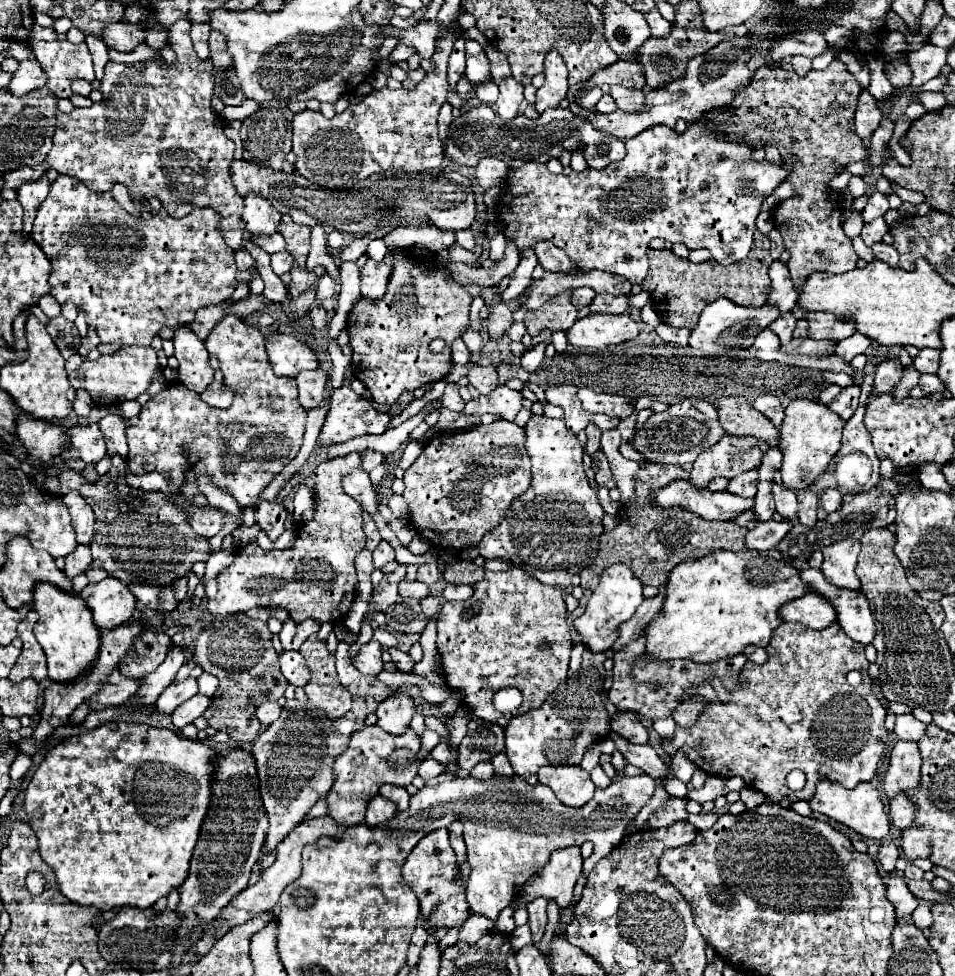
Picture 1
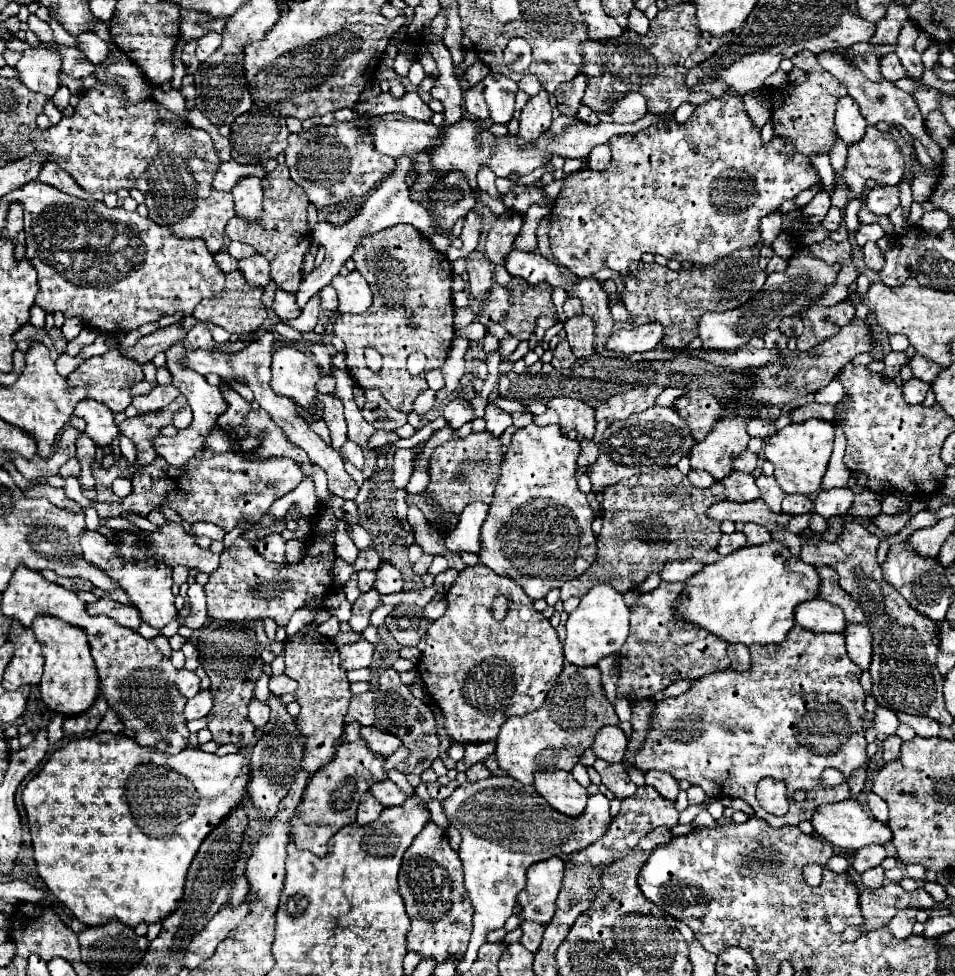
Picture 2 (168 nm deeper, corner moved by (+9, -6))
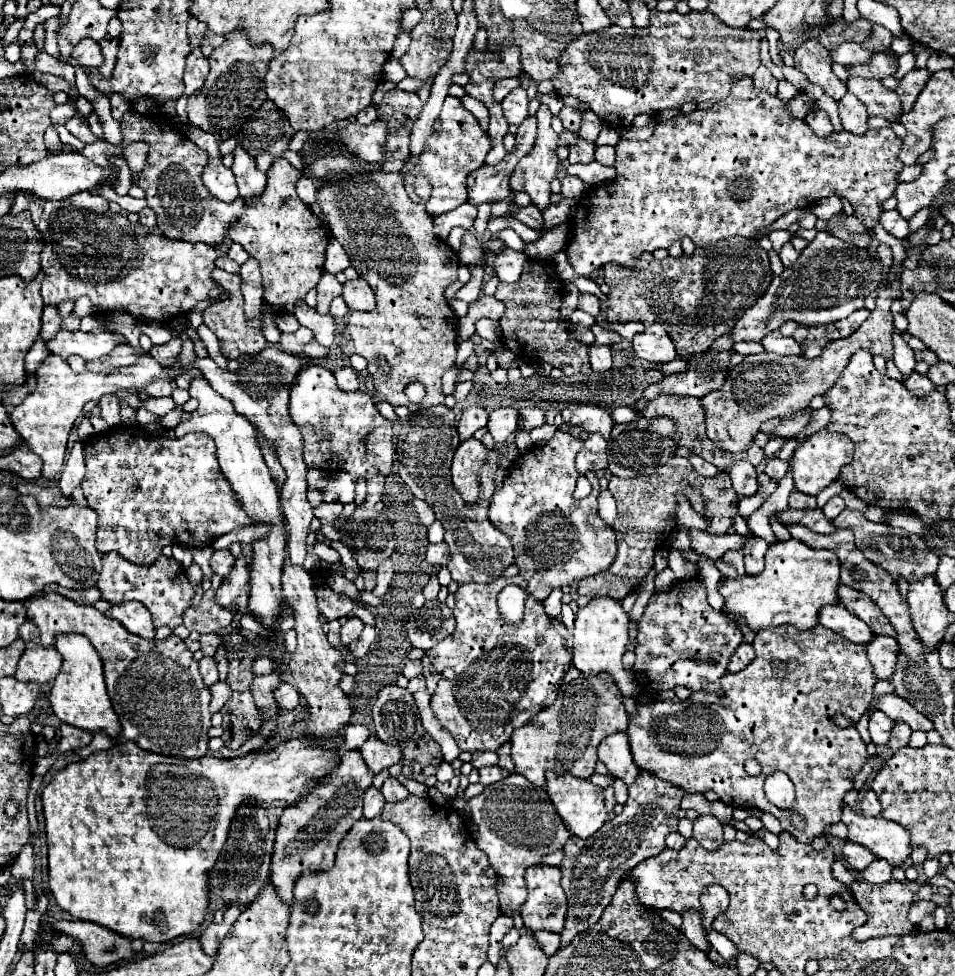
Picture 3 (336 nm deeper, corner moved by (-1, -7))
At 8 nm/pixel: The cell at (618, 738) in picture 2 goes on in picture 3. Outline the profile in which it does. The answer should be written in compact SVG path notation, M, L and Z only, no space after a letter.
M614 733L598 745L598 759L608 767L608 773L632 785L638 777L638 767L632 761L626 733Z

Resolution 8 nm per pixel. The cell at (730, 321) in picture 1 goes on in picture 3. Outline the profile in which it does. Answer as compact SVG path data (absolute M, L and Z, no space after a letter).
M820 231L814 237L814 241L800 253L800 259L792 267L784 269L782 275L774 277L768 291L760 297L760 301L756 301L756 305L744 313L744 317L732 329L732 339L734 341L760 341L770 331L776 331L784 321L790 321L790 319L802 325L824 325L836 319L844 319L852 311L864 307L864 299L872 291L878 289L878 285L882 283L882 275L884 275L884 267L880 265L880 259L876 257L872 249L850 247L848 243L836 239L834 235Z

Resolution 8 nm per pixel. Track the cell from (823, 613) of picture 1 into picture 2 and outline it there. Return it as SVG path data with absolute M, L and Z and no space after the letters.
M820 598L802 602L794 610L796 624L810 632L844 632L846 618L838 606L832 606Z

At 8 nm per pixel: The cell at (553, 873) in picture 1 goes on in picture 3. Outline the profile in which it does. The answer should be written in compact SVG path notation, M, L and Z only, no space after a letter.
M532 865L526 869L528 897L520 907L524 925L530 931L554 931L560 933L566 921L568 901L560 885L560 869L548 865Z

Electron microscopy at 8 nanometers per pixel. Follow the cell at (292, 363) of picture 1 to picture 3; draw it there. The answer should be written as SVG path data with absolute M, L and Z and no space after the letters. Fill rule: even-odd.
M310 365L300 371L290 389L290 419L302 429L304 461L312 469L326 471L332 455L338 457L338 471L346 471L358 481L374 467L380 475L390 475L394 465L392 421L380 415L374 397L368 391L340 391L330 369ZM330 435L328 451L320 451L320 443Z

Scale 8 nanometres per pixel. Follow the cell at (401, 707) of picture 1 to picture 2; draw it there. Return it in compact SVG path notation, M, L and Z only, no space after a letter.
M366 726L360 730L362 738L368 742L370 750L376 752L376 754L382 754L382 756L390 756L392 752L396 752L396 748L402 744L398 740L398 736L390 736L388 732L382 732L380 728L374 728L374 726Z

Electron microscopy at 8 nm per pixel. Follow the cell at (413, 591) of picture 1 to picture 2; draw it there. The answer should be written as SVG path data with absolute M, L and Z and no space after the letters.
M382 562L380 568L376 570L374 588L380 594L394 594L394 592L404 592L406 584L404 584L402 574L400 574L398 568L394 568L390 562Z

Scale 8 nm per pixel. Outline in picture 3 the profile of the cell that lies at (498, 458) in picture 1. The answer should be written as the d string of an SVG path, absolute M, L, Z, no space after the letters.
M478 439L460 443L452 461L452 483L466 503L476 503L480 487L476 481L478 469L488 457L488 449Z

